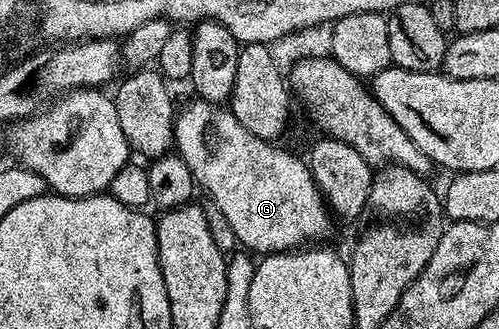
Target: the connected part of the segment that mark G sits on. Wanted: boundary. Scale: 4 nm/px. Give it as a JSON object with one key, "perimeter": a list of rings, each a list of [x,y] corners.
{"perimeter":[[[192,98],[192,101],[175,113],[175,151],[190,166],[190,174],[201,189],[209,192],[211,203],[226,214],[237,241],[249,253],[271,254],[291,252],[307,245],[320,242],[328,232],[330,209],[320,188],[314,182],[307,163],[290,152],[286,152],[275,143],[258,138],[234,118],[227,107],[217,106],[208,100]]]}

